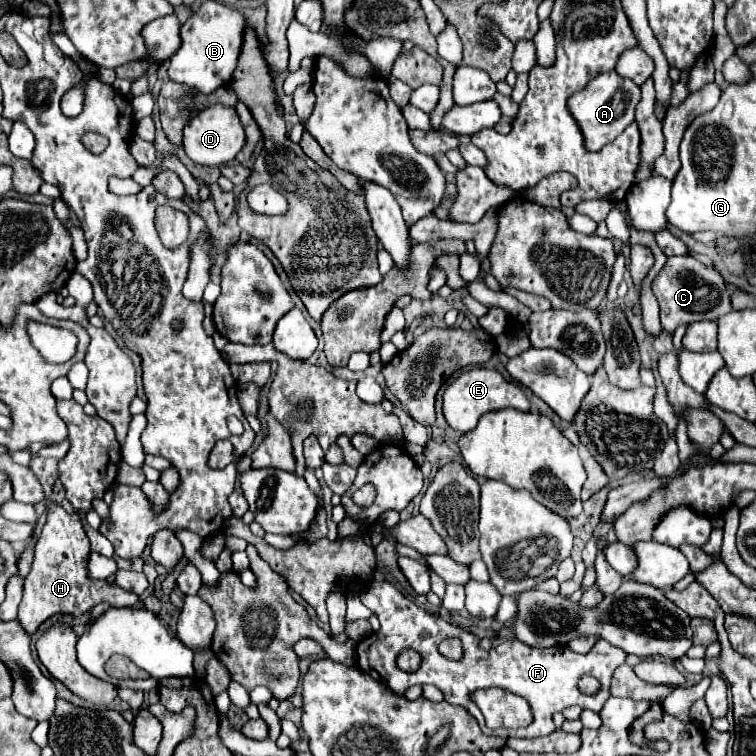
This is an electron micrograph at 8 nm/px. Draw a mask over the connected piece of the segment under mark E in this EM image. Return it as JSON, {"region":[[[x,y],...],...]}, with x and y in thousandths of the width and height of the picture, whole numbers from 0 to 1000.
{"region":[[[646,487],[616,489],[587,519],[587,553],[608,574],[627,569],[635,550],[640,550],[651,542],[664,542],[664,540],[685,540],[690,545],[701,545],[701,532],[698,532],[693,516],[683,505],[669,503],[656,489],[646,489]]]}

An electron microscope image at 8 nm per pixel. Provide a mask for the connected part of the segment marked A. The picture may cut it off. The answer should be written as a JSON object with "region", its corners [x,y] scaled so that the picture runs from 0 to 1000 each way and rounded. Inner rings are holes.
{"region":[[[815,93],[791,98],[783,108],[778,108],[778,114],[772,119],[754,127],[751,143],[754,143],[754,151],[762,159],[765,169],[770,172],[775,198],[791,201],[791,198],[796,198],[796,193],[807,190],[817,177],[823,177],[828,172],[828,167],[833,167],[839,161],[839,143],[841,143],[844,132],[847,132],[847,116],[839,108],[833,108],[831,103],[817,101]]]}

